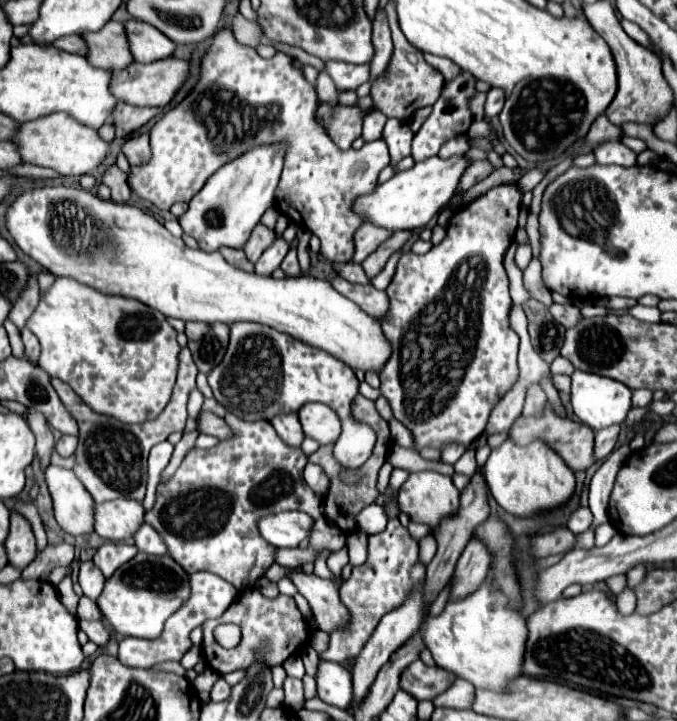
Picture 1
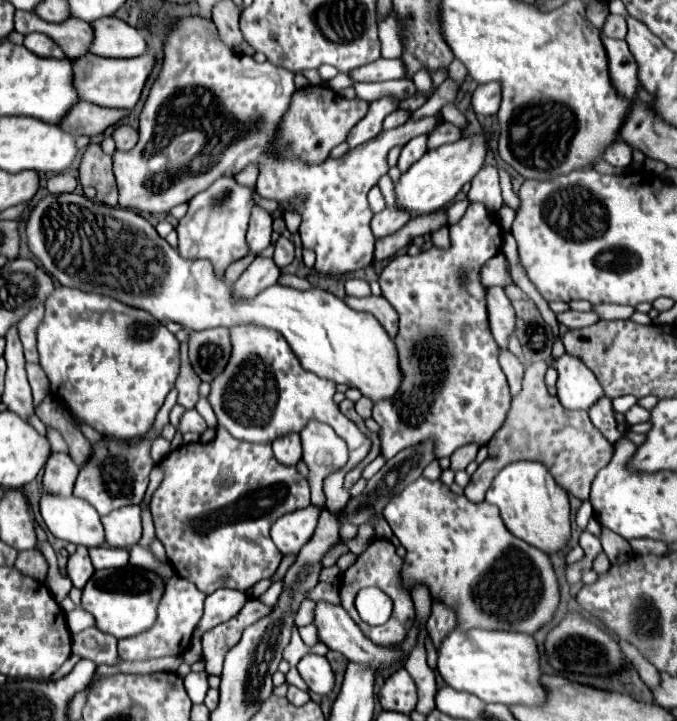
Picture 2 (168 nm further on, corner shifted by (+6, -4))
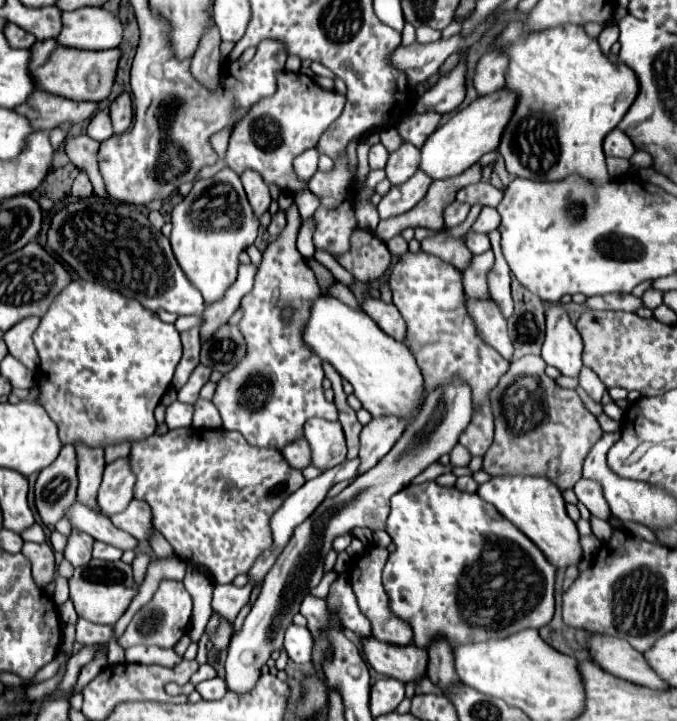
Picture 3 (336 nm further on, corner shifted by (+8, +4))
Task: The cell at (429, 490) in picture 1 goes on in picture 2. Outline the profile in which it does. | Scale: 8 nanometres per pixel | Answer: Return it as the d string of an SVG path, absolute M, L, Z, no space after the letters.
M419 478L399 496L395 496L385 506L383 514L401 546L407 550L401 568L405 588L413 590L417 584L425 584L429 588L431 600L455 608L459 628L489 628L535 634L553 620L559 604L559 582L549 556L515 538L505 528L495 506L487 502L473 504L465 496L453 494L443 482Z

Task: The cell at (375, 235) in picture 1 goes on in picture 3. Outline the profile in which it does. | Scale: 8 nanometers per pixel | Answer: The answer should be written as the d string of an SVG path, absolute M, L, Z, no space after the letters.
M415 172L405 184L401 186L393 186L379 202L377 210L379 210L379 218L391 218L391 216L399 216L409 212L427 192L429 188L429 180L427 176L423 176L423 172Z

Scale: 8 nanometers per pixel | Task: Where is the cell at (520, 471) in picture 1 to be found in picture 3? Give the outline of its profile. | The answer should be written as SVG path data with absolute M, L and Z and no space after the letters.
M521 474L493 476L489 482L479 484L477 494L485 502L493 504L529 540L533 540L553 566L557 566L557 568L571 566L581 558L579 534L577 534L575 522L567 516L563 494L545 476L521 476Z

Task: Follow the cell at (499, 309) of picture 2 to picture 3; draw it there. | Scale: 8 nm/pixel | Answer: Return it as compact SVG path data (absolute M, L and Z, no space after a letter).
M493 250L483 252L479 256L473 256L471 266L463 272L463 284L465 284L465 294L473 300L489 300L489 286L487 286L487 274L495 264Z

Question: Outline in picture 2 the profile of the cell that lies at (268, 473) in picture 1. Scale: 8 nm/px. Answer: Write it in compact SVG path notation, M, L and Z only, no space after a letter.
M219 425L215 431L215 440L207 444L183 444L161 460L159 466L165 478L153 492L151 514L157 538L165 546L167 560L179 576L193 582L205 594L213 594L217 588L235 588L245 592L259 580L271 578L277 570L283 556L271 540L269 528L283 514L311 504L309 484L303 478L301 496L301 474L295 466L283 466L281 462L277 462L269 444L251 444L237 440Z

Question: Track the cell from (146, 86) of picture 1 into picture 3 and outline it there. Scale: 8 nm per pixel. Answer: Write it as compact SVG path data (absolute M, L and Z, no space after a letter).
M43 40L37 42L33 48L33 62L43 62L43 66L35 68L35 80L39 80L39 88L67 96L71 100L91 100L91 102L101 102L107 100L117 78L117 68L121 60L121 50L101 50L101 52L91 52L91 50L75 50L69 46L59 44L57 40Z

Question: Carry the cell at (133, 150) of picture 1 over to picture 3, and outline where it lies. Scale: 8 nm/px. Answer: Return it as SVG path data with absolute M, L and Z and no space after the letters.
M121 94L109 108L109 116L113 122L113 130L115 134L123 134L133 120L133 108L131 108L131 96L129 94Z

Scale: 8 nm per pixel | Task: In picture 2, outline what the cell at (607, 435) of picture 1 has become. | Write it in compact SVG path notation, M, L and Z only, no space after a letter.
M603 396L601 400L597 400L597 404L589 410L589 416L591 416L591 422L599 428L599 432L613 444L617 442L623 434L617 430L617 422L615 422L615 416L613 416L613 406L611 406L611 398Z

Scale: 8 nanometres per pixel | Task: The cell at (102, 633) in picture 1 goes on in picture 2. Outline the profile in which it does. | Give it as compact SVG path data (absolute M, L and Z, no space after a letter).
M83 610L83 612L69 612L67 614L67 626L69 626L71 634L77 634L89 626L95 626L95 622L93 622L93 616Z

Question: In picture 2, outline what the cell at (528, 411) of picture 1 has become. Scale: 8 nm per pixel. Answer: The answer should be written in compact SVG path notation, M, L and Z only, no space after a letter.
M499 348L499 362L501 362L501 368L509 380L509 386L511 386L511 394L519 394L521 390L521 380L523 380L523 364L519 362L519 358L509 352L507 348Z

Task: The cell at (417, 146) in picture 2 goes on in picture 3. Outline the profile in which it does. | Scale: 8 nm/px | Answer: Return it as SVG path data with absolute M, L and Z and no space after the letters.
M407 140L389 156L389 162L385 166L387 178L391 184L403 184L403 180L409 180L415 174L415 164L419 164L419 150L409 144Z

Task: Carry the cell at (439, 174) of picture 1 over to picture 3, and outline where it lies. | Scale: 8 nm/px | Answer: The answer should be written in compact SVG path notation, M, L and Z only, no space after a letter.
M503 88L491 96L477 98L465 110L453 114L453 118L447 124L439 126L437 132L433 132L427 138L427 142L421 148L421 162L419 162L417 170L425 172L433 182L449 180L449 178L463 174L483 154L497 150L503 128L507 126L507 120L511 118L511 108L515 108L515 96L511 96L511 92L507 92L507 88Z

